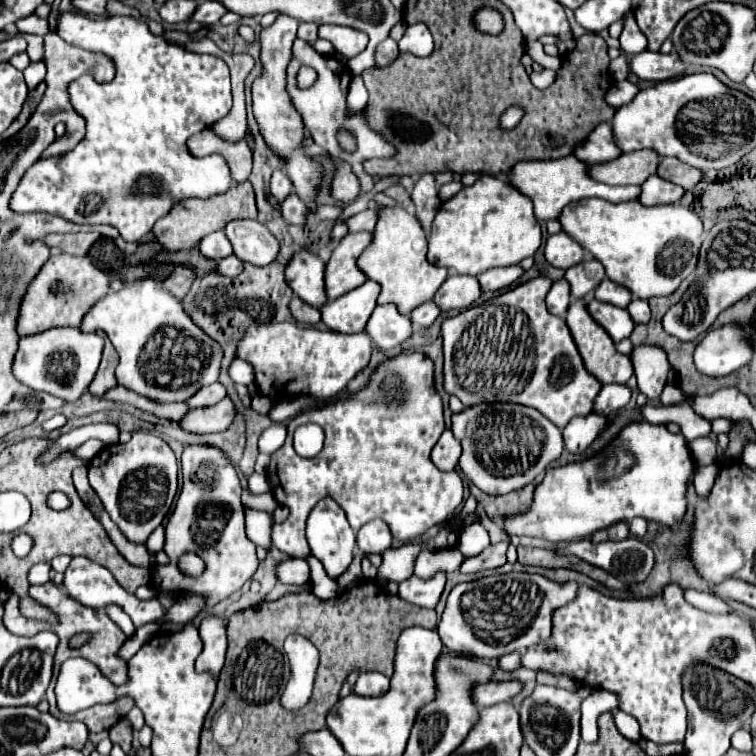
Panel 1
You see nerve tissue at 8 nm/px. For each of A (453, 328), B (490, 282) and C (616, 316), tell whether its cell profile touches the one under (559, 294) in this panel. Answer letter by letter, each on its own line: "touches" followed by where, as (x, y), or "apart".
A: touches (546, 305)
B: apart
C: apart

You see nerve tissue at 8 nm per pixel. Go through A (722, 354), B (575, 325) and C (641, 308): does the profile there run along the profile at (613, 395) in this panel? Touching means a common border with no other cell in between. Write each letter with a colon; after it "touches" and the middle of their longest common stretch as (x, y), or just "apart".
A: apart
B: touches (614, 383)
C: apart

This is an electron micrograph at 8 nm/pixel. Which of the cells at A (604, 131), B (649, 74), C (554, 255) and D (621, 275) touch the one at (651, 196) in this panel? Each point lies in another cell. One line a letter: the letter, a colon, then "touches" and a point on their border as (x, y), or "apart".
A: apart
B: apart
C: apart
D: touches (657, 204)

